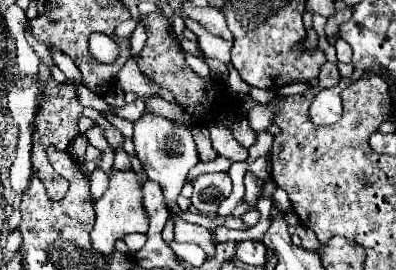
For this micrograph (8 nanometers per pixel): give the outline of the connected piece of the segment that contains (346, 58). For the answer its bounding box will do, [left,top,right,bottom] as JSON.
[334,39,352,63]

